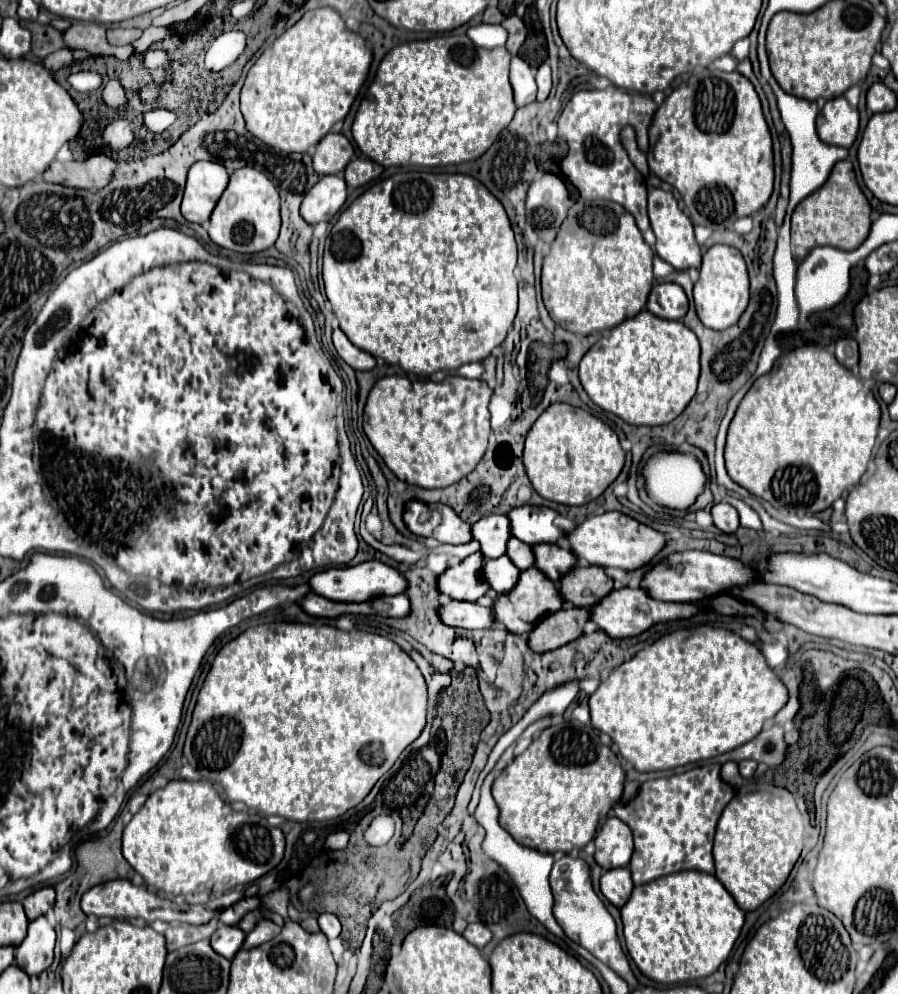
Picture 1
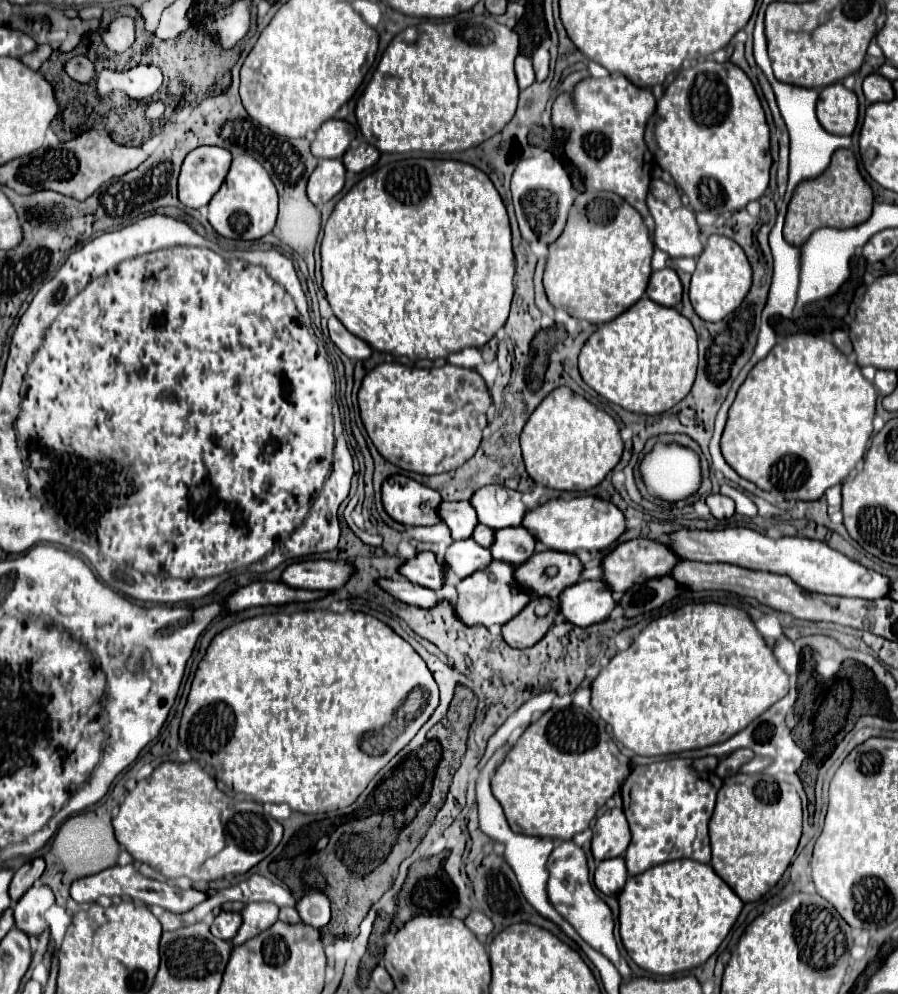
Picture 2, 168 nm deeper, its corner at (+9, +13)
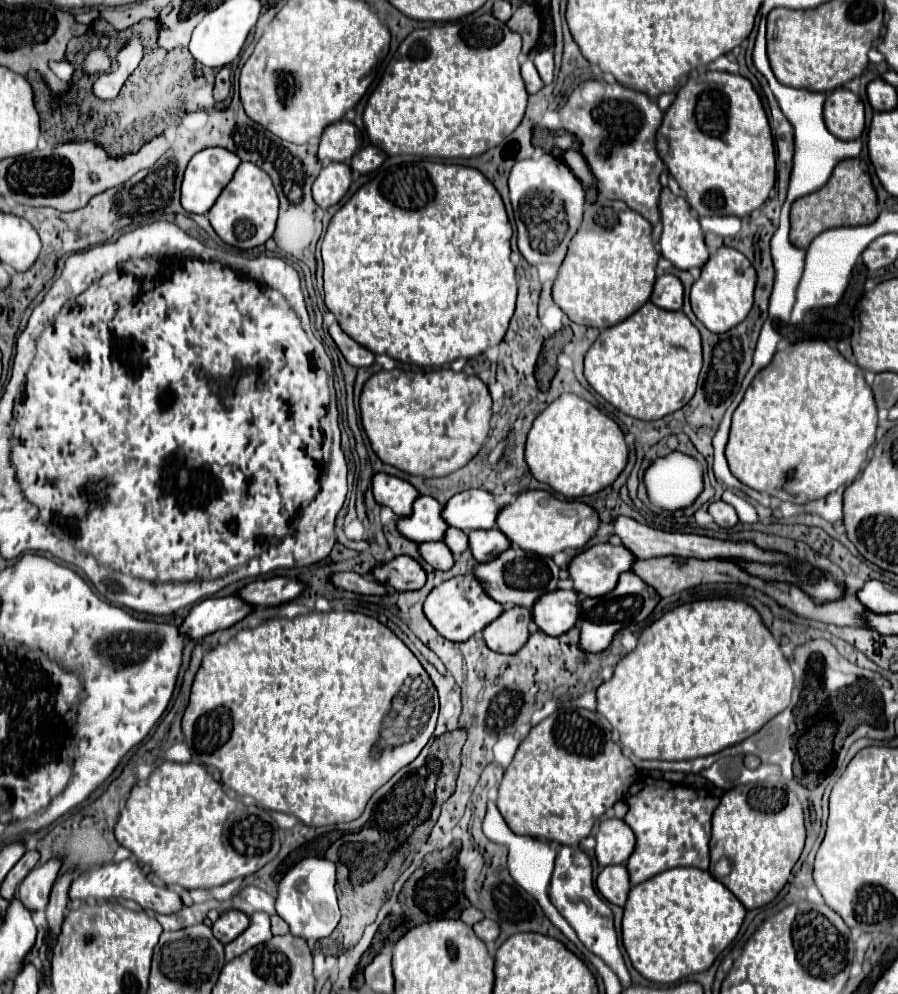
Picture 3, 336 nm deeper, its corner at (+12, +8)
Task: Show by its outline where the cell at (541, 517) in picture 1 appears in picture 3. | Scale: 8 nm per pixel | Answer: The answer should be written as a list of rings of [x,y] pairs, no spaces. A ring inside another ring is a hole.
[[[468,489],[444,505],[444,521],[450,527],[472,531],[472,529],[494,529],[500,505],[494,503],[492,495],[482,489]]]

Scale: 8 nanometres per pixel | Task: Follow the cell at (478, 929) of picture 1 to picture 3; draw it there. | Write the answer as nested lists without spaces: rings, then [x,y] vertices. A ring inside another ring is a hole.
[[[482,919],[480,923],[474,925],[474,931],[486,943],[496,941],[496,937],[500,935],[500,927],[498,927],[498,923],[492,923],[492,919]]]

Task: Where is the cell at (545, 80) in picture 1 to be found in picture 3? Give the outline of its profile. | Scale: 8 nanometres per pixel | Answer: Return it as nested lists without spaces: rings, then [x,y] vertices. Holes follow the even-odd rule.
[[[552,51],[536,53],[534,55],[534,65],[536,65],[542,81],[544,83],[552,83],[552,79],[554,79],[554,57],[552,57]]]

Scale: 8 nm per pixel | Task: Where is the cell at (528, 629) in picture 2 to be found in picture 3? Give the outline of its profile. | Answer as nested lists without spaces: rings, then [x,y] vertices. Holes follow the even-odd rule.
[[[508,607],[500,619],[484,627],[484,643],[496,653],[516,653],[528,639],[528,623],[532,621],[530,609]]]

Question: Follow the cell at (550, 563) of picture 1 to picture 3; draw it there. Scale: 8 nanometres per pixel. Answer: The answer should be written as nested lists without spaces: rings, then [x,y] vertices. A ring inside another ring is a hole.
[[[498,529],[492,531],[470,531],[468,533],[468,549],[474,559],[478,561],[490,561],[502,551],[510,547],[510,541],[500,535]]]

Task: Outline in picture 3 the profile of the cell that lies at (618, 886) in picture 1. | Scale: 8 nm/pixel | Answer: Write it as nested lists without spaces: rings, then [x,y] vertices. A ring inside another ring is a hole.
[[[626,865],[604,867],[596,879],[596,887],[606,901],[624,907],[630,893],[630,877],[626,871]]]

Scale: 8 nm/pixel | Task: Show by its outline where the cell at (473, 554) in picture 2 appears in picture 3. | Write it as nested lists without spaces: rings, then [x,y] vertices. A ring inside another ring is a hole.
[[[432,541],[432,543],[418,543],[418,553],[420,557],[430,563],[434,569],[450,569],[454,559],[452,559],[452,553],[448,551],[448,547],[440,541]]]

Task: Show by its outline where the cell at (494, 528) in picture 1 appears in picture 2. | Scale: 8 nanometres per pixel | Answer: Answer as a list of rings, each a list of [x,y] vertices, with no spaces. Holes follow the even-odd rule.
[[[441,502],[439,516],[443,524],[449,526],[453,540],[471,538],[471,530],[479,524],[475,518],[475,508],[469,502]]]

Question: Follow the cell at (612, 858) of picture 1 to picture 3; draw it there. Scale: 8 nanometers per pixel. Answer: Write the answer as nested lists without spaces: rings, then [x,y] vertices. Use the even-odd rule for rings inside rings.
[[[604,819],[596,833],[596,861],[602,867],[626,863],[634,845],[634,833],[622,819]]]

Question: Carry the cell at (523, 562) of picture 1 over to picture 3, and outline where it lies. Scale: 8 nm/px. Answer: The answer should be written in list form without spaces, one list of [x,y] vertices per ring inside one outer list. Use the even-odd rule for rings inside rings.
[[[448,527],[448,533],[444,533],[444,539],[446,547],[454,553],[454,555],[460,555],[462,551],[468,549],[468,537],[464,531],[460,529],[454,529],[454,527]]]

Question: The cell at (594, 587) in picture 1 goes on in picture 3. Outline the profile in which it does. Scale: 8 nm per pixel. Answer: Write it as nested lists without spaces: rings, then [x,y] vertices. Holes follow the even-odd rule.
[[[510,547],[508,551],[502,551],[496,559],[488,563],[476,563],[472,567],[472,575],[480,579],[480,585],[492,599],[496,599],[502,607],[532,607],[536,599],[548,591],[556,589],[558,583],[558,567],[550,557],[540,557],[532,551],[522,551],[518,547]]]

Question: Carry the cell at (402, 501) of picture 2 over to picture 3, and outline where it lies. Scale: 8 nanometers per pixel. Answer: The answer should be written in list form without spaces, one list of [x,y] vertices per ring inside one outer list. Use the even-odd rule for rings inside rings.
[[[374,473],[372,491],[380,505],[388,505],[400,517],[412,513],[412,503],[418,497],[418,491],[408,481],[386,473]]]

